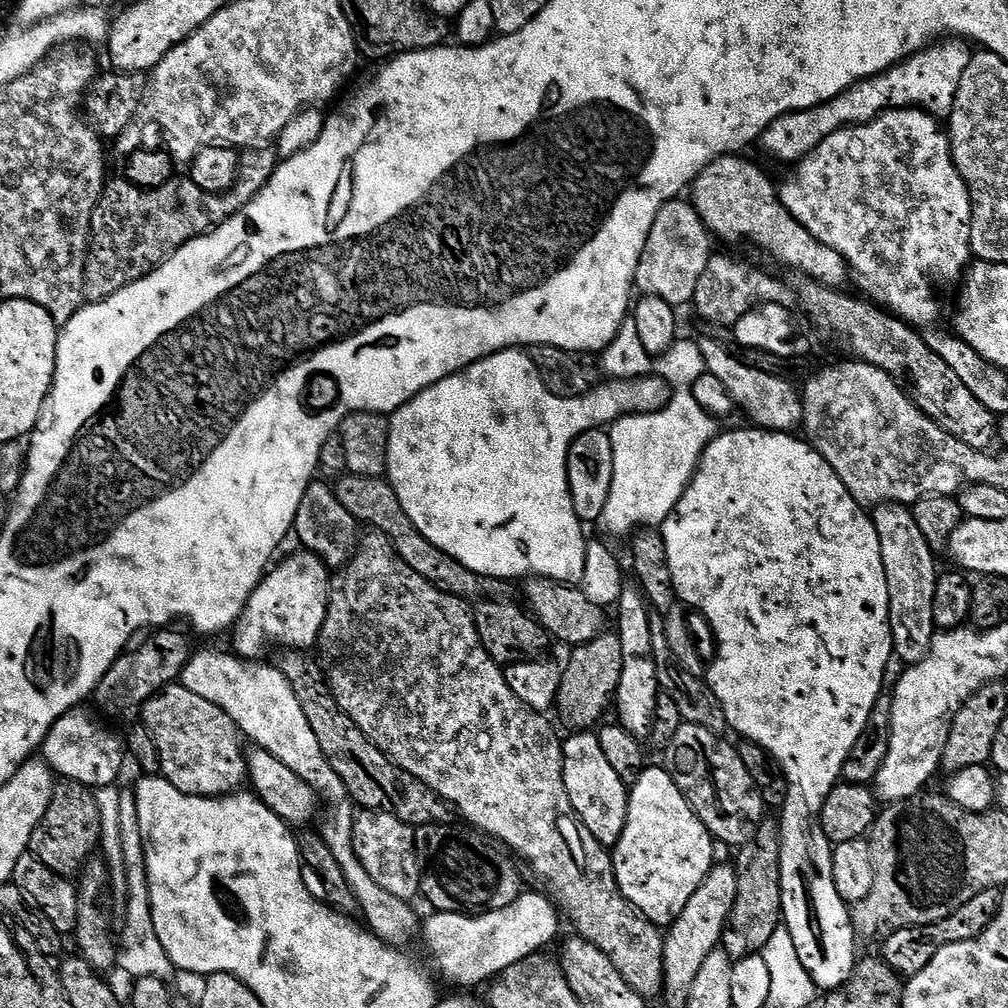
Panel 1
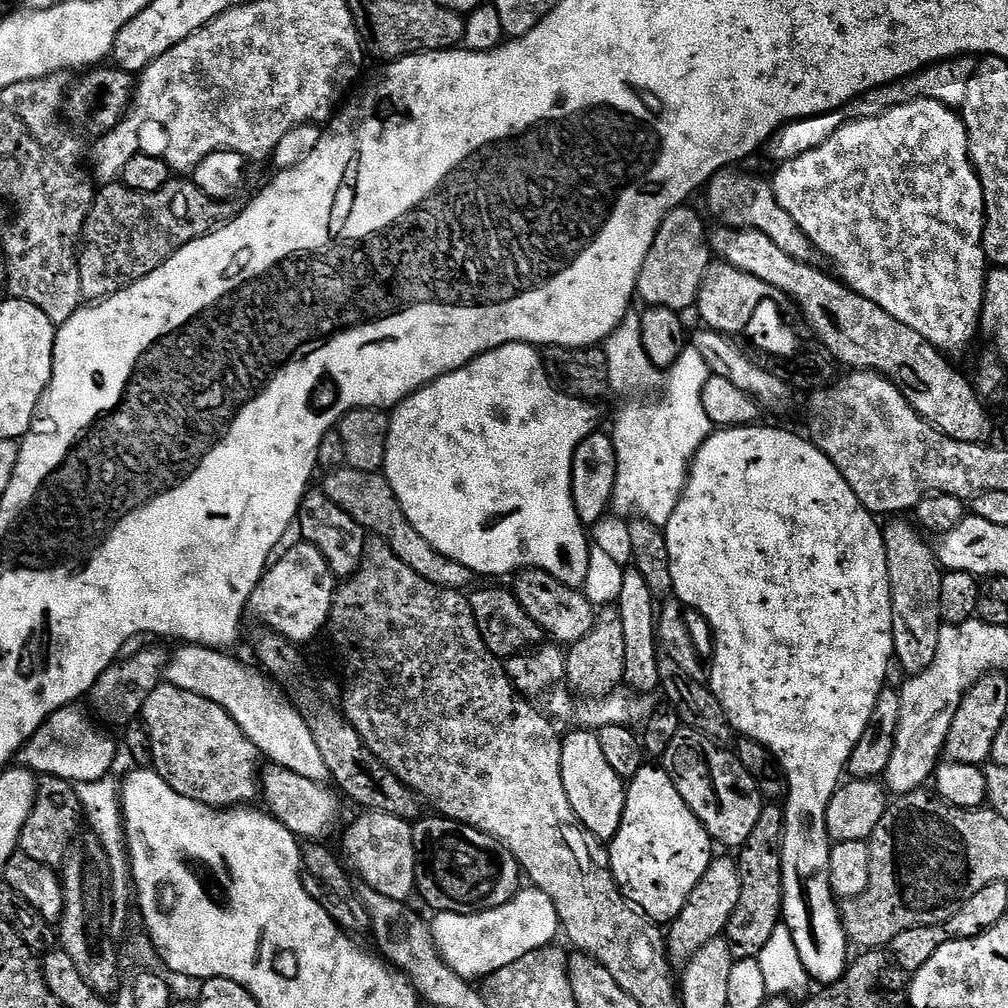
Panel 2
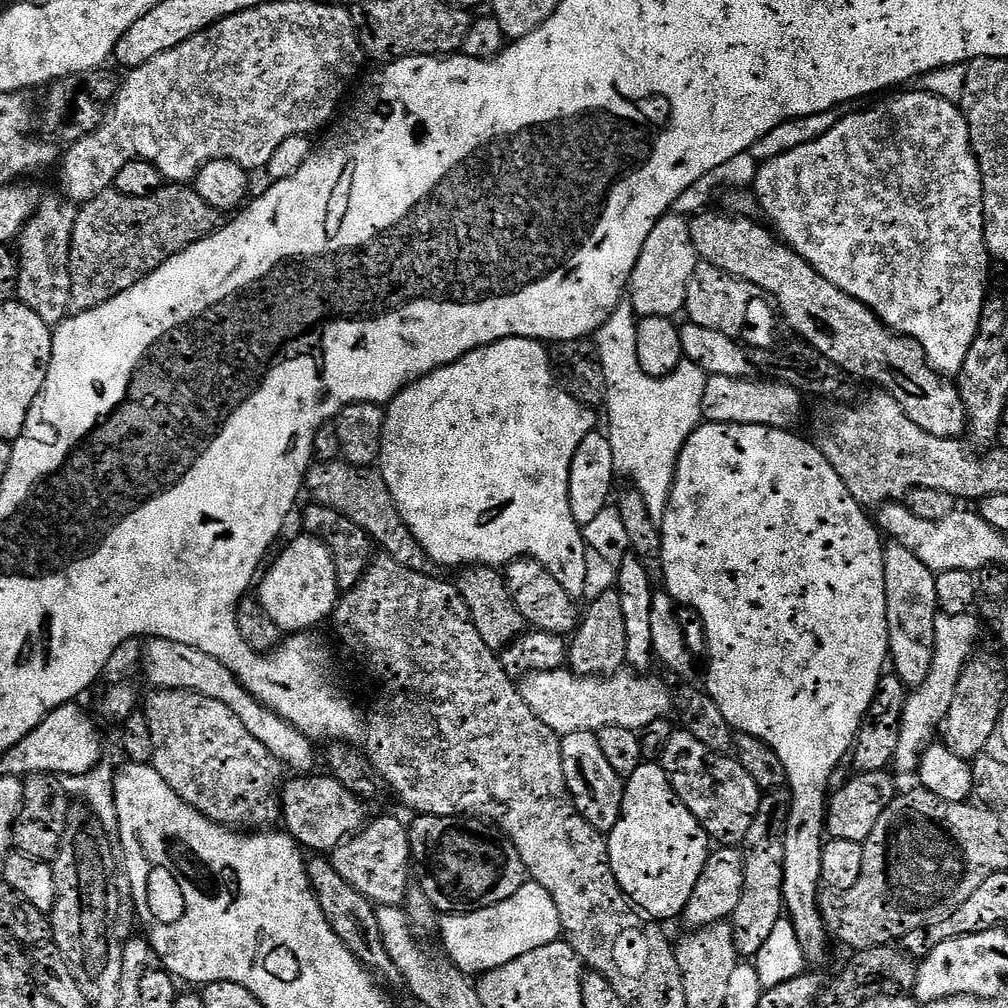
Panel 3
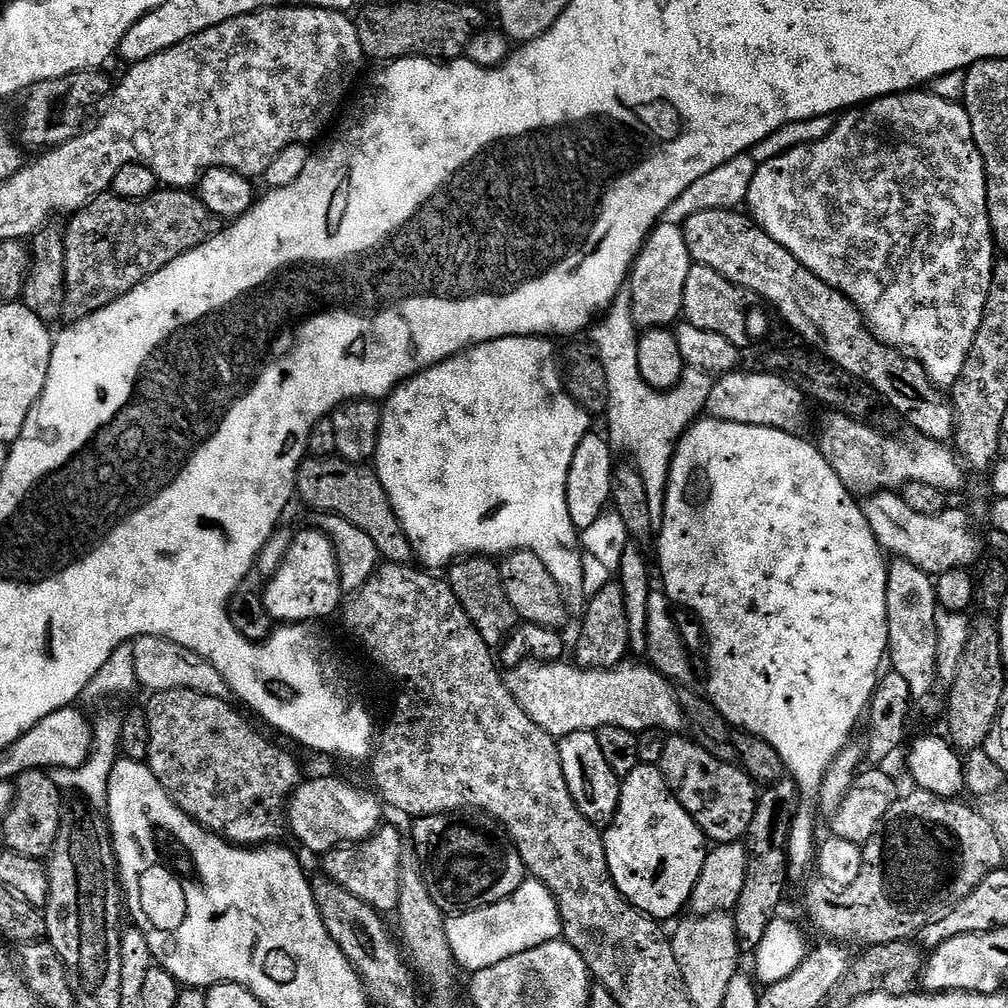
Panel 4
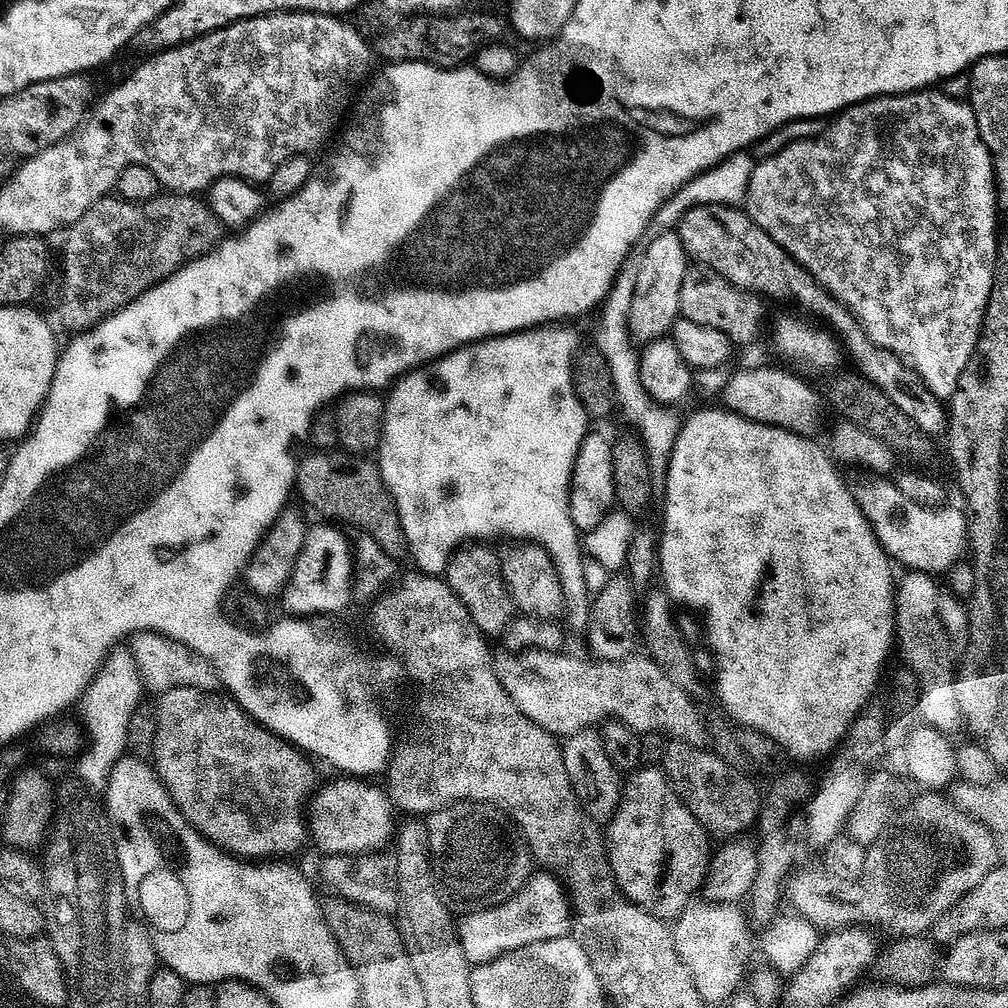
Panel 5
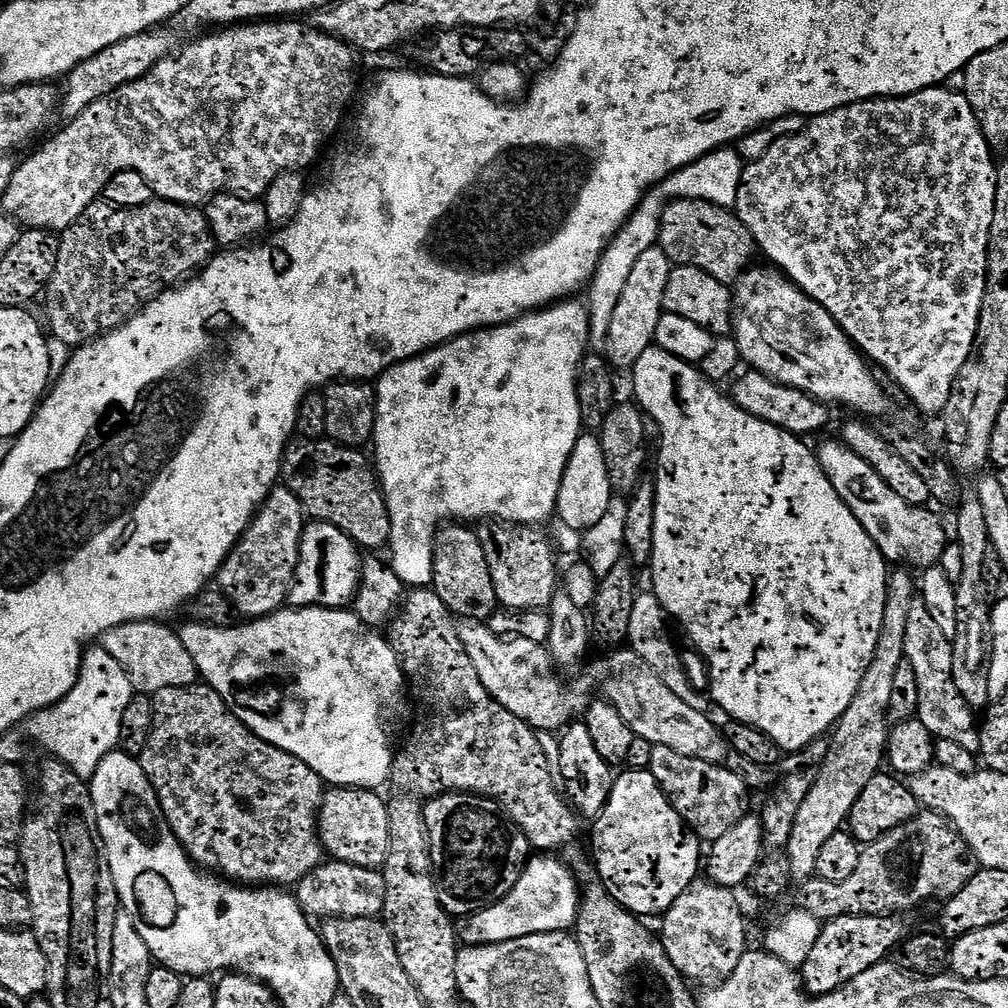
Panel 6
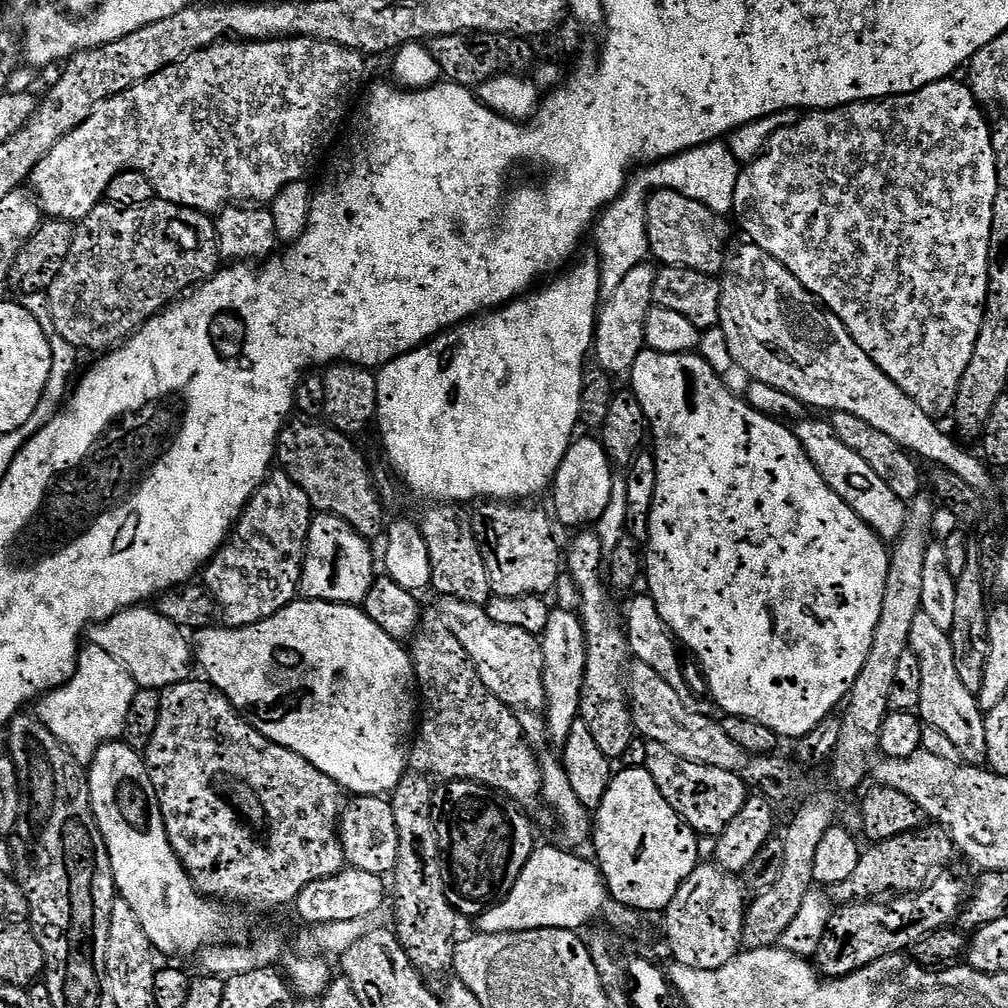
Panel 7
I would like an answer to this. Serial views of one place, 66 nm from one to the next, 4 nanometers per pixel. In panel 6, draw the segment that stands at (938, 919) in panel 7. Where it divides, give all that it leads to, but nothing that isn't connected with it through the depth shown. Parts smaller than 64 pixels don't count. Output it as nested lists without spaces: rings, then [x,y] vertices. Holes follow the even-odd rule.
[[[873,914],[839,916],[827,921],[820,929],[817,942],[810,950],[800,975],[803,988],[811,997],[825,996],[846,984],[853,983],[860,976],[884,959],[899,943],[907,941],[912,929],[903,915]]]

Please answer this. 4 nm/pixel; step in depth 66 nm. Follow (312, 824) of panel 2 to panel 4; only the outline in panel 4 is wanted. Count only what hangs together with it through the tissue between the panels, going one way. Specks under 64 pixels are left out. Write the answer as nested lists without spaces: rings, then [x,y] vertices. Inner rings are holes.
[[[324,776],[321,780],[305,779],[290,801],[290,830],[310,851],[317,854],[332,852],[349,844],[359,844],[375,836],[382,827],[380,819],[386,813],[386,808],[373,796],[344,780],[335,780],[332,776]]]

